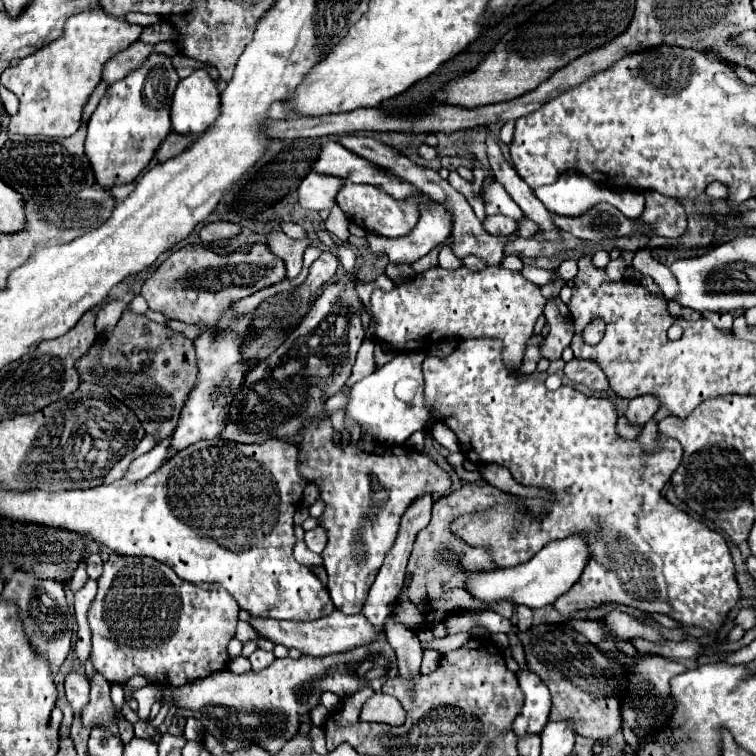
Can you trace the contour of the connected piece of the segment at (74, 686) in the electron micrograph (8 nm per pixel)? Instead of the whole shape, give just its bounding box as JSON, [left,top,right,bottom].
[64,673,90,713]

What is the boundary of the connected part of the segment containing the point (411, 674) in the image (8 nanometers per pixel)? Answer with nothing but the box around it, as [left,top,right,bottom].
[386,623,422,679]

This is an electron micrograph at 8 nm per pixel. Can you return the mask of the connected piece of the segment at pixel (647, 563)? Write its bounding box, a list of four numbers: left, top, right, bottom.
[422,339,740,631]

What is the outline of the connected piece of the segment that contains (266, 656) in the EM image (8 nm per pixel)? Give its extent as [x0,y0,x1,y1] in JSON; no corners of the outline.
[250,649,274,671]

